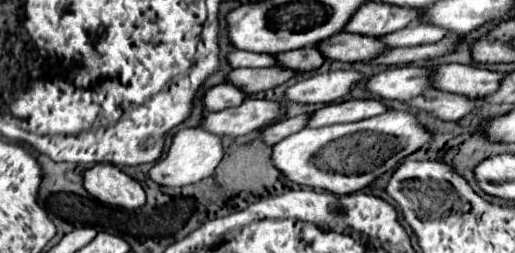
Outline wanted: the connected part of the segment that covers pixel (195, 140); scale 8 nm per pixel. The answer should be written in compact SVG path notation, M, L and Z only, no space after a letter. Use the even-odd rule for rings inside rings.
M180 129L172 137L172 143L164 151L164 155L150 167L148 177L158 185L184 187L210 177L220 159L222 159L222 141L218 135L210 135L204 129Z

